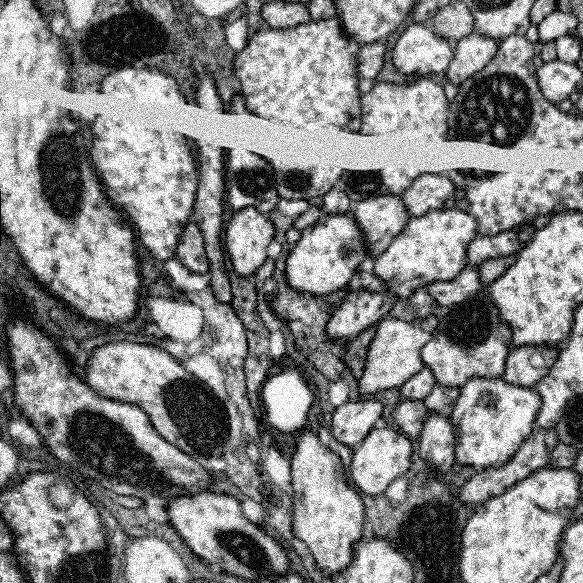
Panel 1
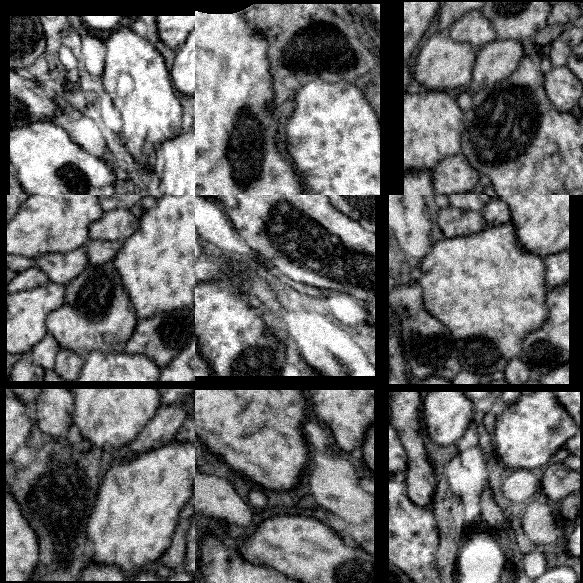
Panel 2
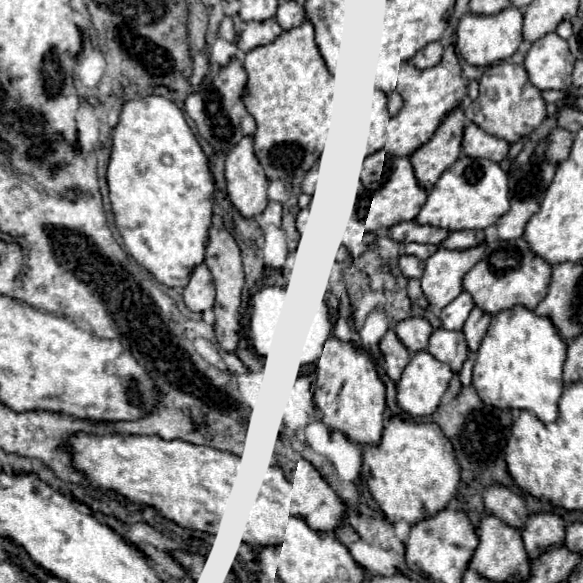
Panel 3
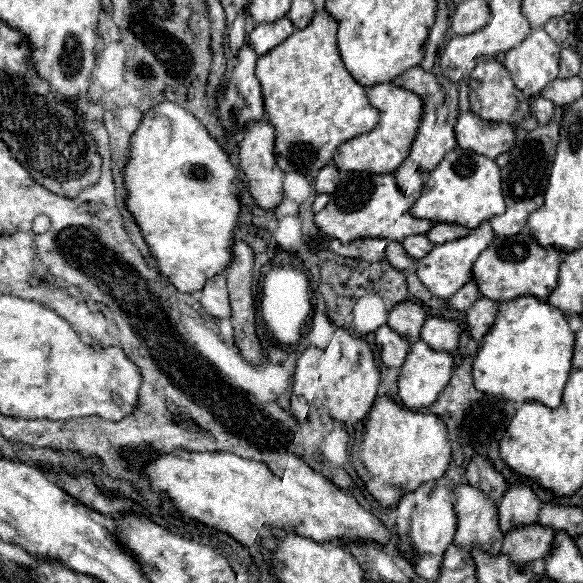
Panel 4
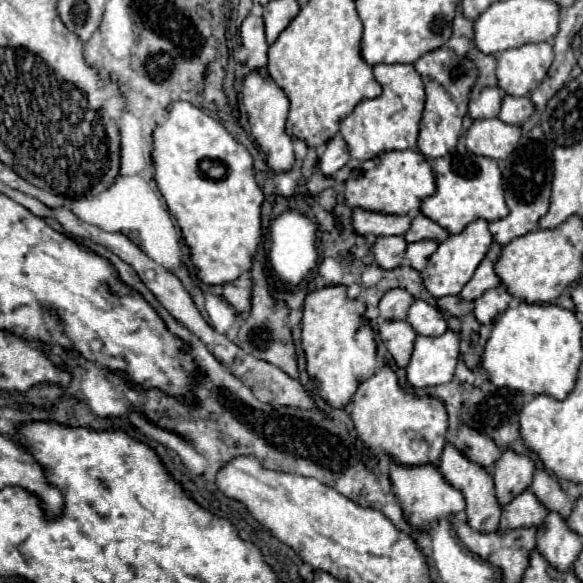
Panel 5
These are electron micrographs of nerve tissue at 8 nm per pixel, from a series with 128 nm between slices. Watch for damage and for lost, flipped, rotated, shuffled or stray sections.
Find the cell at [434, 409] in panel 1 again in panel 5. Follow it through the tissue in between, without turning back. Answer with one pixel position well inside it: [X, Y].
[496, 300]

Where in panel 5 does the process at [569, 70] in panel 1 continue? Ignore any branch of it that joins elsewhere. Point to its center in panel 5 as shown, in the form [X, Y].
[520, 69]

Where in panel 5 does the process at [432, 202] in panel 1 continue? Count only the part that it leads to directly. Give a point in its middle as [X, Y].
[492, 138]

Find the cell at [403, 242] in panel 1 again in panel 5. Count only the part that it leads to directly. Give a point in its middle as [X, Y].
[469, 186]

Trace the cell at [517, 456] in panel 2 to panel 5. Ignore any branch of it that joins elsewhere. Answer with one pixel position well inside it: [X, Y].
[394, 183]

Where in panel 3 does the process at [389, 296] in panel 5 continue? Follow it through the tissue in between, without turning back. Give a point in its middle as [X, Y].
[414, 333]

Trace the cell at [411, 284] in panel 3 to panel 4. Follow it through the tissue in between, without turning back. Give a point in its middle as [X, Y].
[417, 286]

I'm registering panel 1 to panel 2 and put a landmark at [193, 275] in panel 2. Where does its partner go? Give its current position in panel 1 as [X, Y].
[574, 291]

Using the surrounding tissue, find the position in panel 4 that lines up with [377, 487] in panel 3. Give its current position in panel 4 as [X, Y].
[367, 485]

